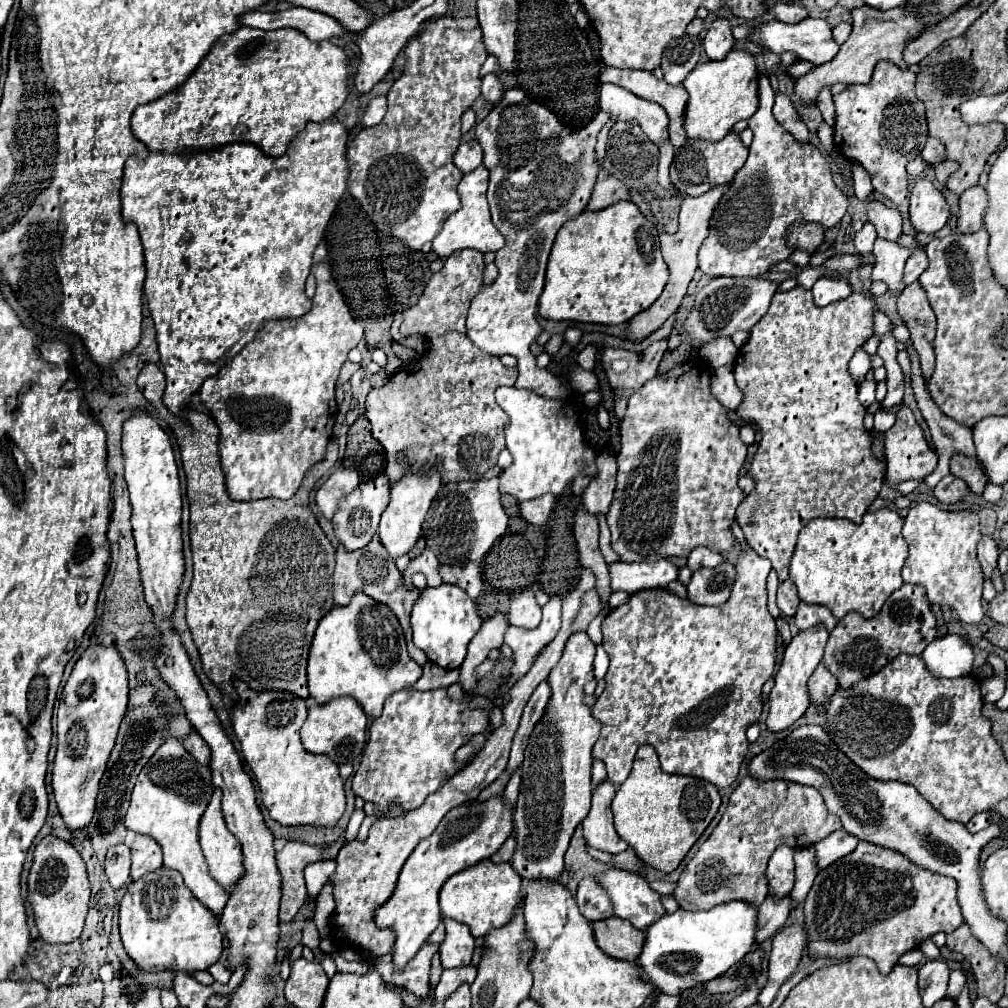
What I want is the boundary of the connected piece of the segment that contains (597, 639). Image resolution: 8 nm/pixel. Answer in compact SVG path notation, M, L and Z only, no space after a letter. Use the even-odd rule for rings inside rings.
M601 604L601 610L599 614L588 626L587 634L595 645L602 644L601 624L606 616L607 613L603 610L603 605Z

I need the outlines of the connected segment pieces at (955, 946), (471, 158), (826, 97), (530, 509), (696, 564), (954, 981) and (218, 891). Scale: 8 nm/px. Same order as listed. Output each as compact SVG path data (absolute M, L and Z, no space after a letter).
M961 924L961 928L947 934L947 946L973 964L977 994L987 996L995 1004L1003 996L1005 988L1003 962L997 956L991 956L991 952L969 932L967 924Z
M471 138L471 140L465 140L461 142L457 154L455 154L455 164L457 168L461 168L463 174L475 170L479 164L483 162L483 150L481 150L481 144Z
M825 87L818 95L816 106L819 109L823 119L831 126L835 124L835 105L832 99L830 88Z
M543 494L533 500L521 502L521 516L535 526L545 526L549 520L549 514L555 508L555 496L553 494Z
M695 548L689 554L689 568L695 572L699 568L715 568L723 564L723 556L719 552L709 552L709 548Z
M953 970L953 972L951 972L951 978L949 978L947 996L949 996L951 1000L957 1000L957 996L959 996L961 990L963 990L963 986L965 986L965 974L963 974L961 970Z
M169 738L141 770L131 794L125 826L137 834L153 836L163 848L163 866L181 872L185 886L219 918L231 896L231 888L223 888L209 874L197 836L197 824L201 820L201 812L205 812L205 804L209 804L213 788L209 766L197 764L183 748L181 740Z

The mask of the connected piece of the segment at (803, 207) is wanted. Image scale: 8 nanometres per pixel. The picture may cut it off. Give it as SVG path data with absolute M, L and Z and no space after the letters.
M759 76L759 110L749 118L749 128L753 132L753 142L749 146L749 158L743 168L737 172L733 182L729 184L727 192L721 196L713 220L709 222L709 236L705 238L699 250L699 268L703 274L715 276L763 276L771 270L771 266L787 260L793 250L787 246L789 230L795 222L813 222L819 224L823 230L841 222L847 212L847 196L835 184L831 176L829 160L813 146L801 144L793 140L793 136L773 118L773 88L767 76Z

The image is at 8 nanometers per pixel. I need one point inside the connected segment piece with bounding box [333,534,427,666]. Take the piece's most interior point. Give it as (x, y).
(369, 570)

